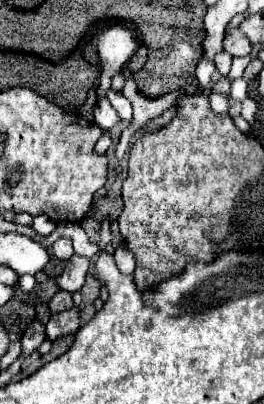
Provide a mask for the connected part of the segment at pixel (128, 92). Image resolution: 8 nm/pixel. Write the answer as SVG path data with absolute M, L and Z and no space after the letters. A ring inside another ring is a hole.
M128 79L126 85L124 85L124 97L132 103L132 109L134 109L134 121L128 129L124 130L120 136L119 143L116 148L116 157L121 160L125 157L126 152L130 147L130 140L140 133L148 121L156 119L158 115L162 115L164 109L170 109L174 107L174 103L178 101L180 95L186 93L186 87L178 87L174 89L172 93L166 93L158 99L148 99L148 97L142 97L138 91L136 91L136 83L134 79ZM128 141L128 143L126 143Z

